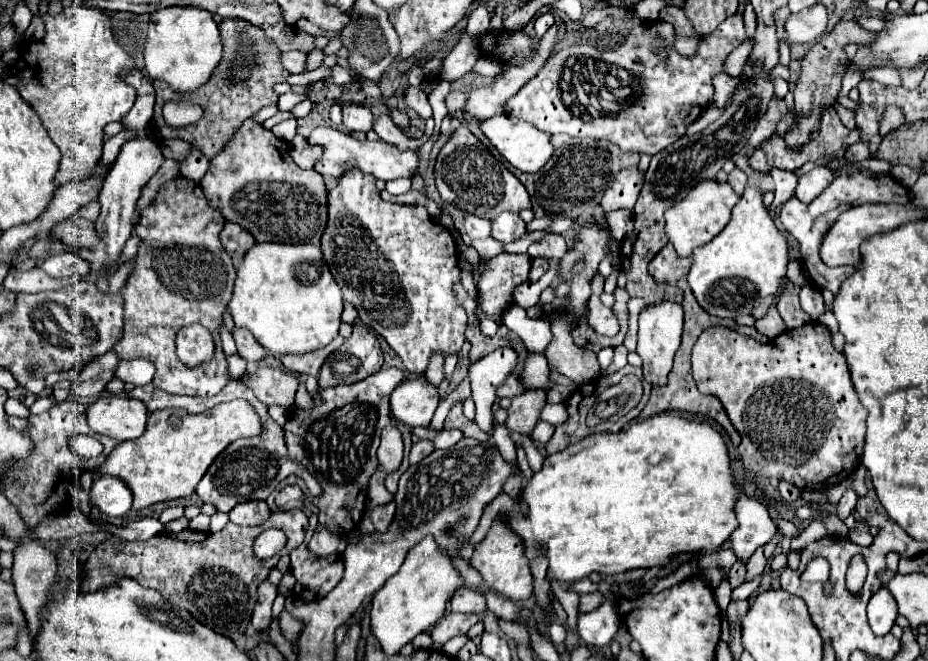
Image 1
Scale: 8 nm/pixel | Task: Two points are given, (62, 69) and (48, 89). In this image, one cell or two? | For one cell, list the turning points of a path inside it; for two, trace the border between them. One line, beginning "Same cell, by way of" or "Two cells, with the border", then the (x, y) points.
Same cell, by way of (51, 87)

